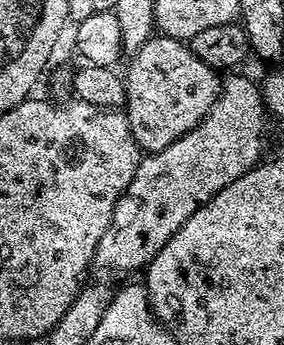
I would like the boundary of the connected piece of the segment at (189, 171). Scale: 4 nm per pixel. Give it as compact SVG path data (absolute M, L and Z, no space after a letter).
M228 75L220 82L220 94L216 97L215 103L210 107L210 111L198 123L198 127L194 127L186 135L182 135L174 143L170 143L170 147L166 147L157 153L148 153L141 156L138 163L138 171L134 171L134 179L130 183L130 187L126 187L126 191L118 199L118 203L112 212L112 228L106 231L106 235L98 243L96 248L95 268L109 269L112 273L132 273L135 269L143 270L154 259L154 255L158 255L158 251L162 251L162 247L174 235L174 231L178 231L178 227L182 227L182 223L186 223L186 219L190 219L190 215L194 215L194 211L198 211L200 205L207 203L211 197L218 195L218 191L225 189L230 183L234 183L234 179L238 179L242 174L250 169L256 168L261 164L262 156L260 152L264 149L264 119L266 121L266 110L263 98L260 97L260 86L256 81L252 82L248 77L232 77L236 75Z

